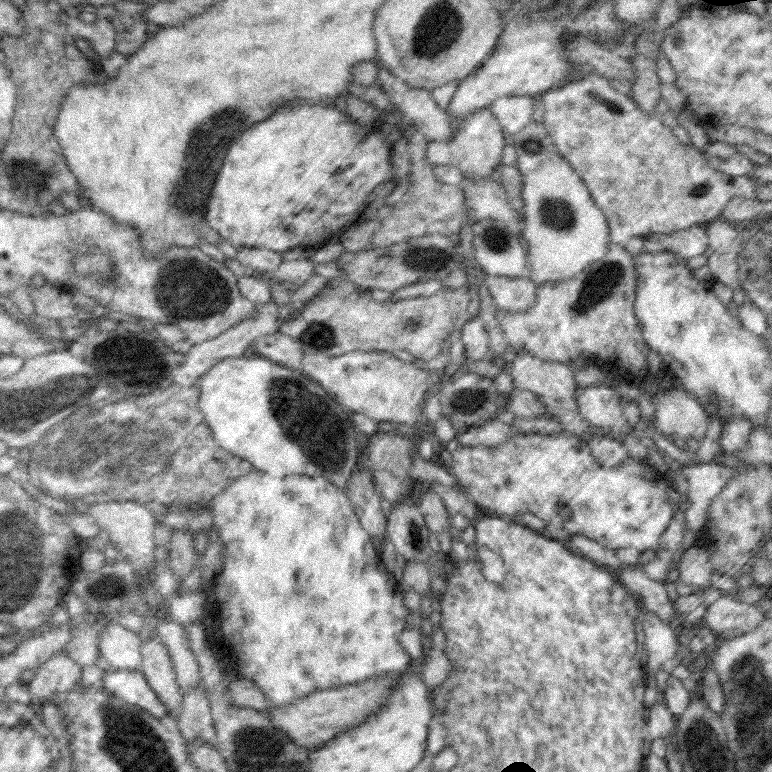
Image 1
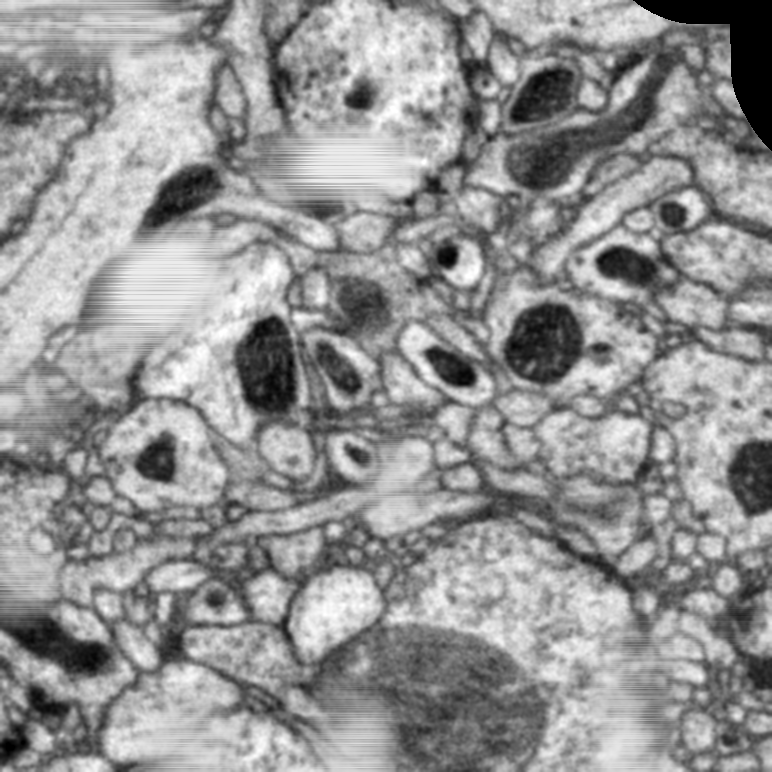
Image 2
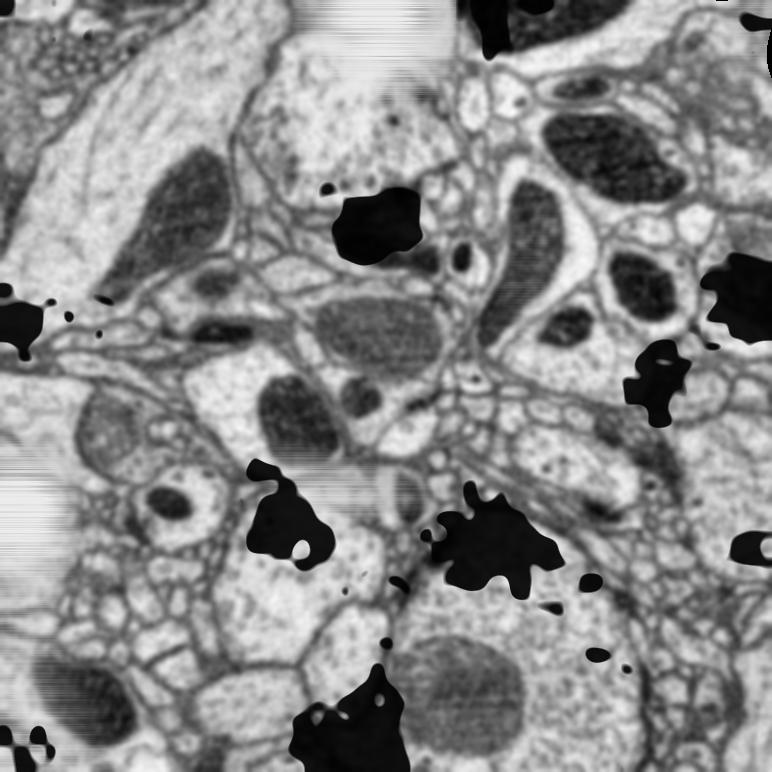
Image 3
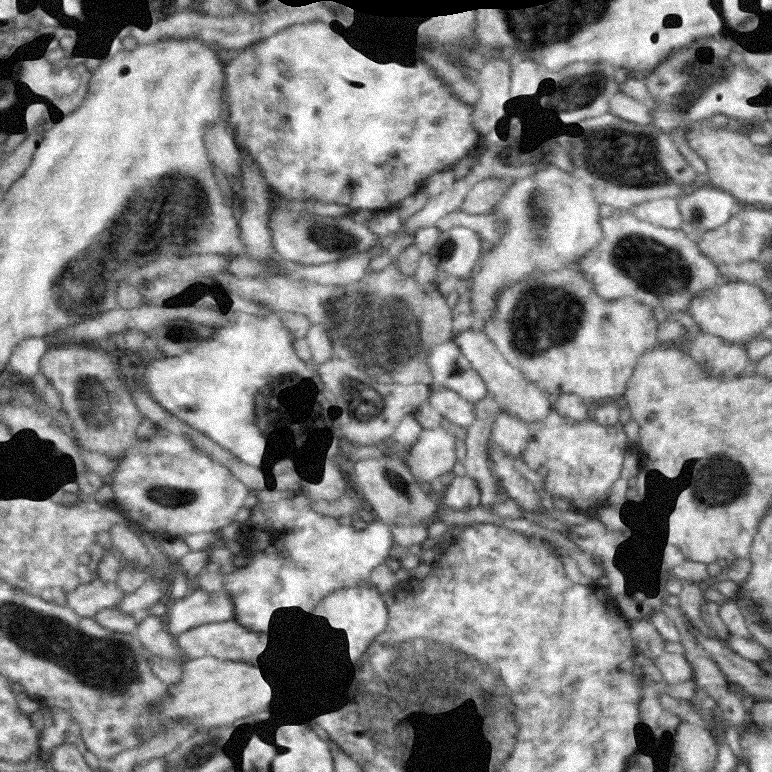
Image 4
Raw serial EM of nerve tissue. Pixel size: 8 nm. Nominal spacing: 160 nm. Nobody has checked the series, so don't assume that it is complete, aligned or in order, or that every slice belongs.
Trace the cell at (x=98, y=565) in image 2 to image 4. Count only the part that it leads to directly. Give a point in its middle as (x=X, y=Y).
(x=89, y=599)

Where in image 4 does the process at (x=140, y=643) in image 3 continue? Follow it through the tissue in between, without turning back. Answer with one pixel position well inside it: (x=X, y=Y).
(x=199, y=609)

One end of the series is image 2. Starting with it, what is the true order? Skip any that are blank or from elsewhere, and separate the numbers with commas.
2, 4, 3, 1

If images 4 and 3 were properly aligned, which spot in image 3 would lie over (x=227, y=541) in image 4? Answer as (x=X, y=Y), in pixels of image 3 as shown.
(x=225, y=543)

